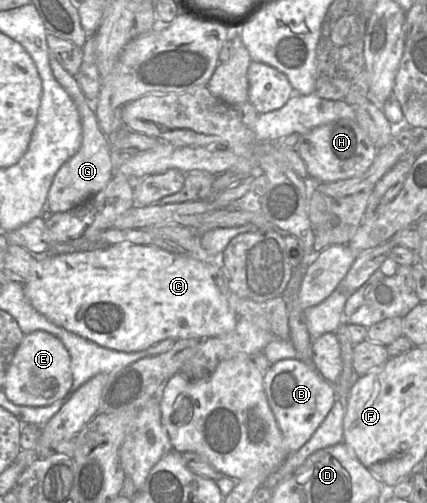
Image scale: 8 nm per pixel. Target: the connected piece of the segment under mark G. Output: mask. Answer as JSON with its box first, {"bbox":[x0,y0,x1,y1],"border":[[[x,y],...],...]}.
{"bbox":[46,54,115,213],"border":[[[52,54],[50,66],[56,80],[74,101],[82,126],[82,143],[79,150],[59,168],[48,192],[46,211],[58,213],[73,209],[102,190],[113,177],[115,169],[108,137],[100,129],[94,108],[88,104],[75,76],[68,73]]]}

